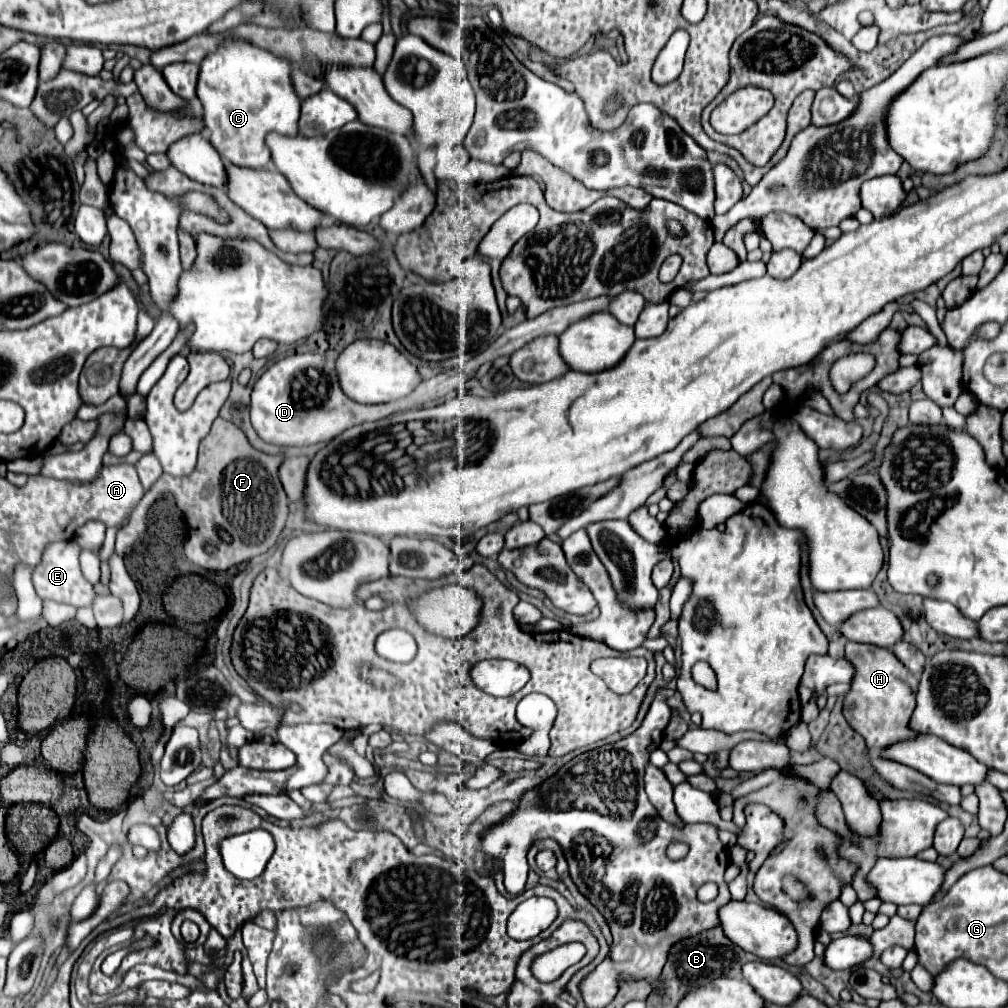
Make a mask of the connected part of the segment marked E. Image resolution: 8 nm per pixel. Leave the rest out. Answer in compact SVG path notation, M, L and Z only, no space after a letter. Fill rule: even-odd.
M74 540L68 542L52 542L48 550L44 550L40 564L34 568L34 588L40 598L52 598L56 602L66 602L72 606L90 606L94 598L92 584L82 576L78 568L78 554L80 546Z

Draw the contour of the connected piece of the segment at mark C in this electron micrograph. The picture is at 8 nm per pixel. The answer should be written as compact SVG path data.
M230 38L214 54L206 56L200 64L200 76L196 94L204 108L204 126L210 130L210 142L218 150L224 162L246 168L268 168L270 150L264 144L268 132L280 134L298 134L298 116L300 116L300 98L296 96L290 80L292 66L284 58L276 58L268 50L256 48L244 40Z

